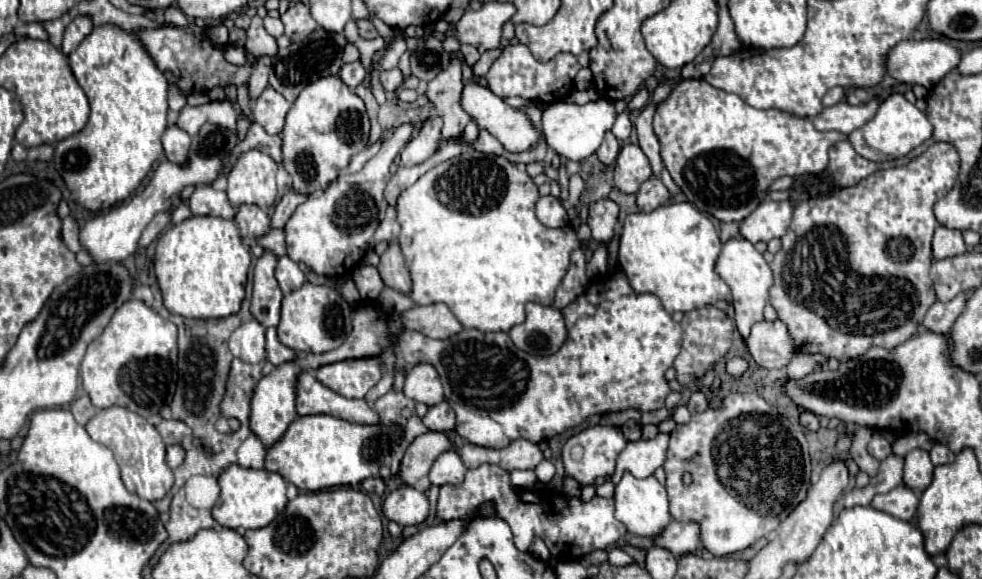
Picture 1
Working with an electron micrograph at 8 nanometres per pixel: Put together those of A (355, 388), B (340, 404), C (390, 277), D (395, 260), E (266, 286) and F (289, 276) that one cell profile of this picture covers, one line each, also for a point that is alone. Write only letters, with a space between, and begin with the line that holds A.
A
B
C D
E
F

